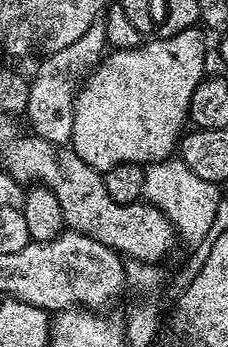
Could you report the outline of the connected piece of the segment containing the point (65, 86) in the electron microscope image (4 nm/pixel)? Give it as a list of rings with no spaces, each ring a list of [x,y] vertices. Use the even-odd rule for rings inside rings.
[[[97,24],[91,26],[82,36],[82,40],[74,40],[74,44],[70,44],[66,48],[62,48],[58,52],[47,55],[43,59],[44,62],[36,70],[36,75],[31,75],[28,83],[28,108],[26,111],[26,119],[32,124],[31,133],[35,137],[46,140],[55,146],[68,146],[72,141],[72,133],[74,132],[74,108],[76,107],[76,95],[82,85],[82,79],[85,77],[89,68],[95,68],[100,65],[106,54],[106,43],[104,40],[103,25]]]

